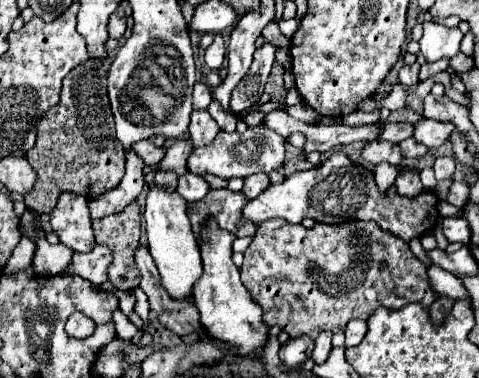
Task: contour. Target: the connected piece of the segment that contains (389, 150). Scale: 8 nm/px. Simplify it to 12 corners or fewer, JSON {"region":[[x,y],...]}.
{"region":[[386,140],[364,146],[362,158],[370,164],[382,160],[398,164],[400,146]]}

